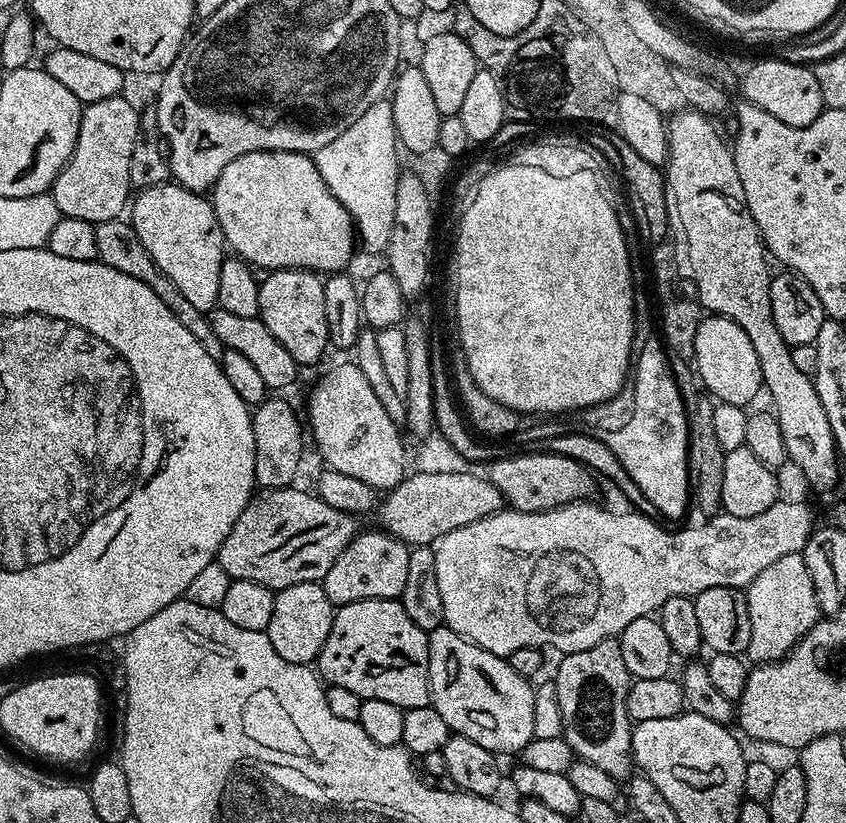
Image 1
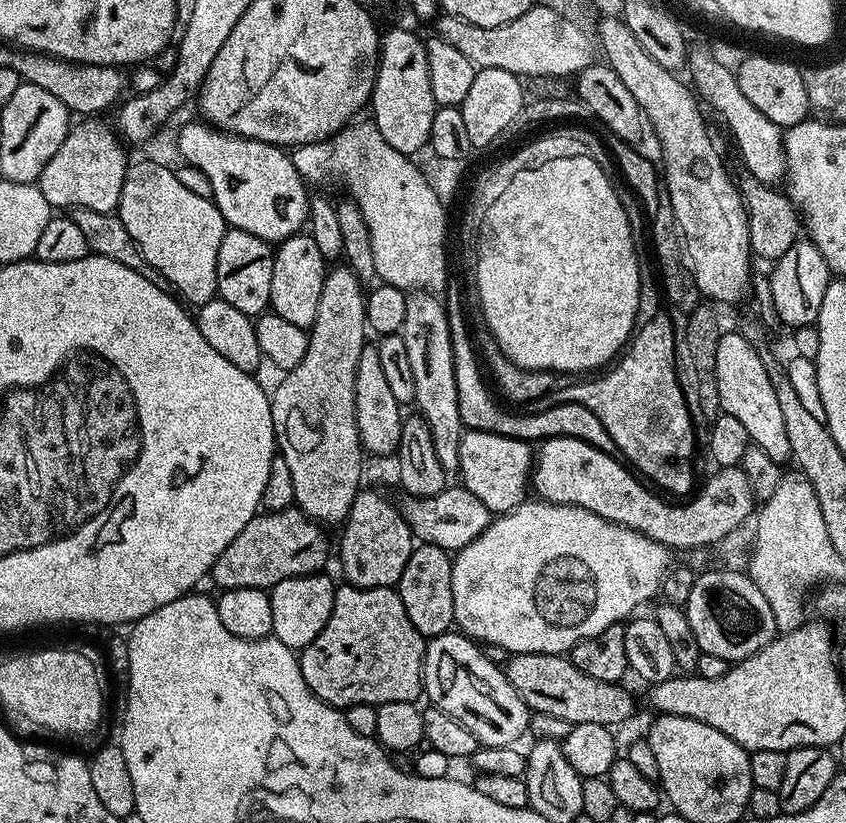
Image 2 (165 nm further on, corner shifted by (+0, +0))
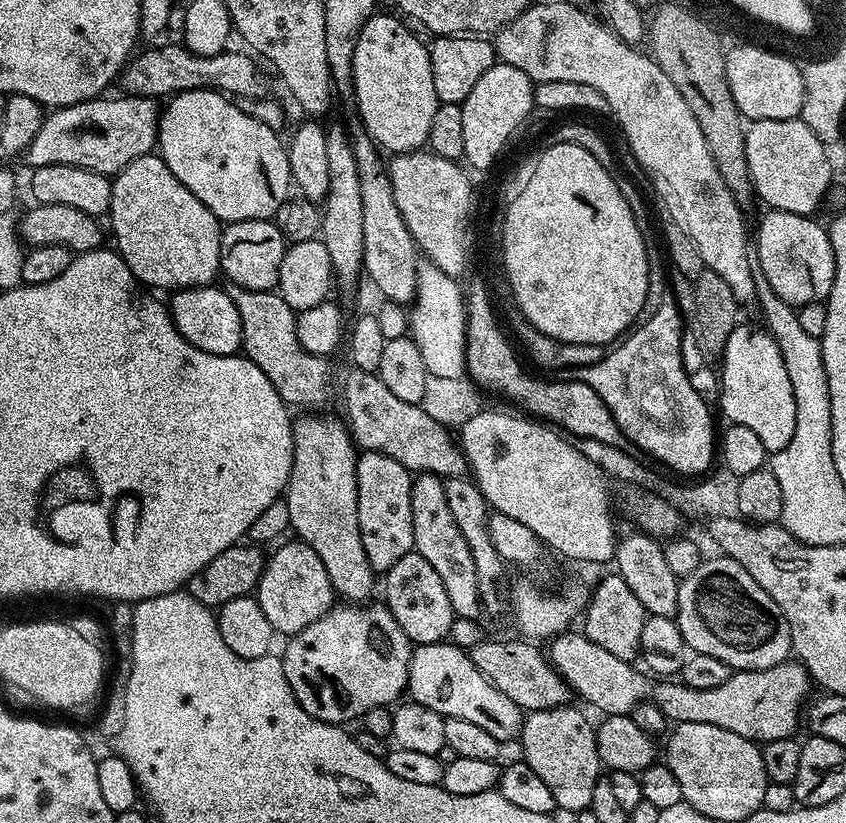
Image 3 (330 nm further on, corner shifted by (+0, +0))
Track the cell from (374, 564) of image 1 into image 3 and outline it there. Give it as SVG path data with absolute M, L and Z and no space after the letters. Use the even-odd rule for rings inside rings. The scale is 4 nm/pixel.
M361 451L356 461L356 481L358 482L358 526L362 530L362 546L366 546L366 558L372 571L377 574L388 572L407 552L413 551L414 514L410 510L410 490L413 473L402 462L394 462L386 454Z

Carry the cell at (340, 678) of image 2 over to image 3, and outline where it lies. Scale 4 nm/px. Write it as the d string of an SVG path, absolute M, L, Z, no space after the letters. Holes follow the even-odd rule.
M352 602L337 603L326 614L322 614L322 618L310 622L310 626L291 637L282 651L286 682L302 710L306 710L306 714L316 720L344 726L347 720L355 716L363 718L372 707L395 705L401 699L399 696L405 695L414 645L406 638L402 626L398 626L388 607L380 602L372 603L363 606Z

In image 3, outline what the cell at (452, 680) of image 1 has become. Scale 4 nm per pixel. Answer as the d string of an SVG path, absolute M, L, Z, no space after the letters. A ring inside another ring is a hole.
M451 642L413 647L406 692L415 703L434 710L442 717L467 718L469 722L475 722L482 726L482 730L494 734L498 741L515 741L519 737L522 710L485 678L465 649L455 648Z

